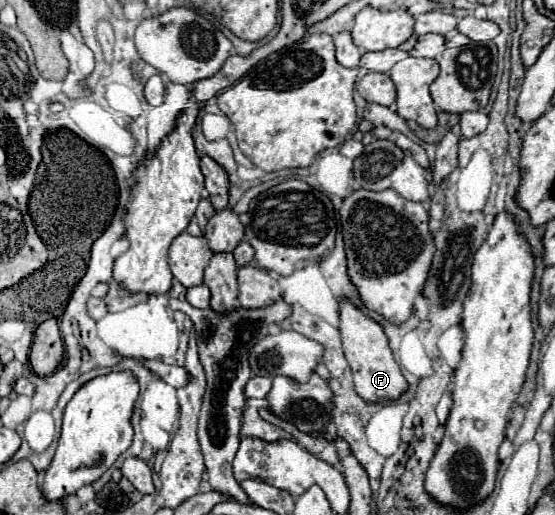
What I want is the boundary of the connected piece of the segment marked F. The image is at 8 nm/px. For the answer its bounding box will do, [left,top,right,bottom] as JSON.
[339,301,407,403]

